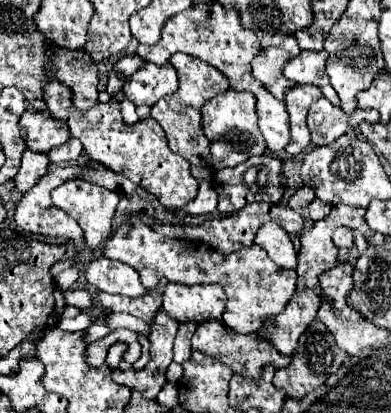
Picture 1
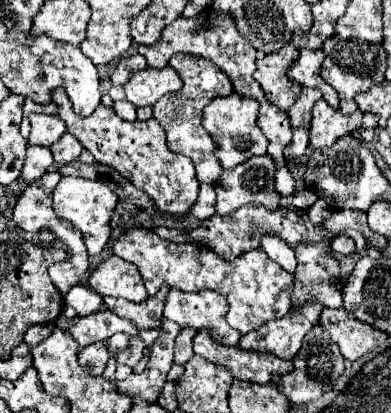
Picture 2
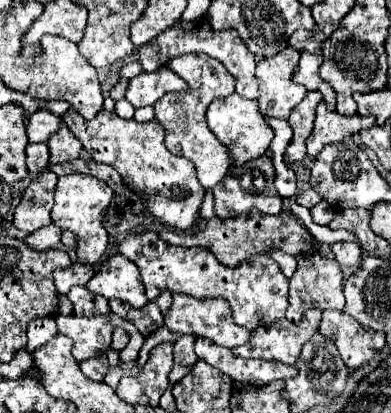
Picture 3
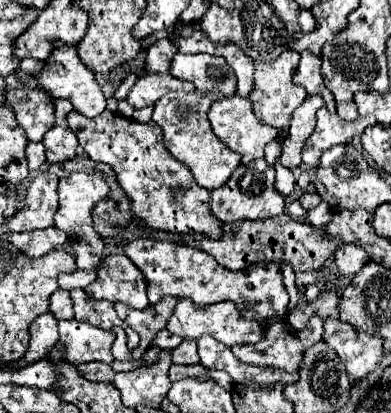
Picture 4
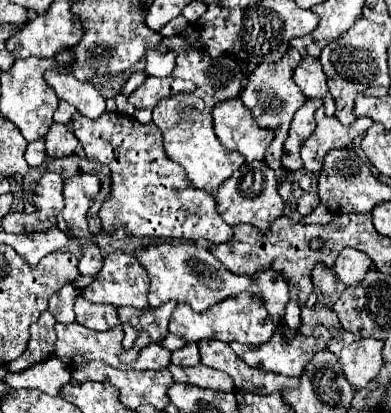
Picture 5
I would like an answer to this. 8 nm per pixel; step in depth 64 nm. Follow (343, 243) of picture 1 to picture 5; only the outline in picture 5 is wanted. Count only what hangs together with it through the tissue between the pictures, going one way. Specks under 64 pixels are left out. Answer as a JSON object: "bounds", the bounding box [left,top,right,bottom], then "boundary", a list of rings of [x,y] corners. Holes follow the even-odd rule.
{"bounds":[334,248,372,286],"boundary":[[[344,248],[334,264],[334,272],[346,286],[358,284],[360,276],[366,276],[370,268],[372,268],[372,260],[356,248]]]}

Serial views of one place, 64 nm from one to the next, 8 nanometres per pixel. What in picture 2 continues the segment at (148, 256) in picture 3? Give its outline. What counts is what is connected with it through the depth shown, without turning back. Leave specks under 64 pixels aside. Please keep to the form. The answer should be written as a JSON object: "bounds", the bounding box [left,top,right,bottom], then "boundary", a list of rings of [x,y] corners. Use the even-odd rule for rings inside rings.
{"bounds":[112,228,294,334],"boundary":[[[130,228],[128,232],[120,234],[112,246],[112,254],[134,264],[144,280],[148,294],[158,292],[160,286],[180,288],[186,292],[204,290],[208,288],[208,264],[216,258],[214,252],[190,252],[190,250],[208,250],[196,242],[170,242],[156,236],[152,230],[146,228]],[[261,248],[242,254],[236,262],[230,262],[230,264],[224,262],[220,270],[224,270],[220,274],[224,278],[220,282],[216,282],[216,284],[222,284],[216,288],[216,292],[226,296],[228,306],[230,306],[228,324],[232,328],[236,328],[240,334],[248,334],[248,332],[260,328],[262,324],[266,324],[268,320],[276,320],[290,310],[294,274],[286,272],[276,262],[270,262],[270,258]],[[242,290],[254,290],[254,292],[242,292]]]}

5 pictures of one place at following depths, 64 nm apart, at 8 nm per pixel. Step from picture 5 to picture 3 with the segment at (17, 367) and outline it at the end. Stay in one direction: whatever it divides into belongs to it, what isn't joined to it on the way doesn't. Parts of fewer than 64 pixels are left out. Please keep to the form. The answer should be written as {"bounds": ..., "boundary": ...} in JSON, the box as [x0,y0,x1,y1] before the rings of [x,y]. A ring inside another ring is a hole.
{"bounds":[26,316,58,354],"boundary":[[[54,316],[42,318],[42,320],[32,320],[32,324],[28,324],[28,344],[26,350],[32,354],[36,348],[44,346],[48,340],[52,340],[52,336],[58,334]]]}

